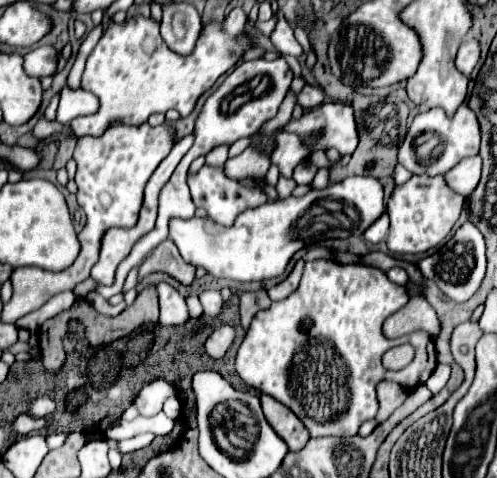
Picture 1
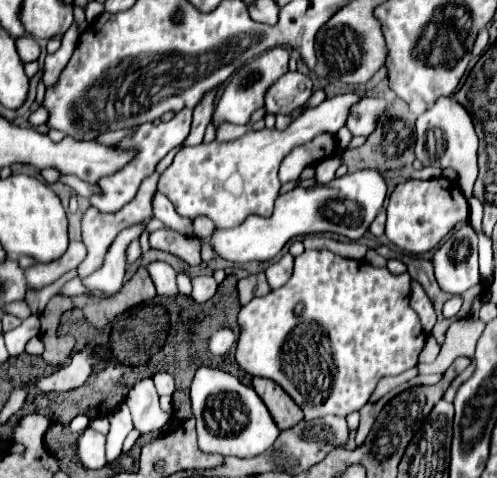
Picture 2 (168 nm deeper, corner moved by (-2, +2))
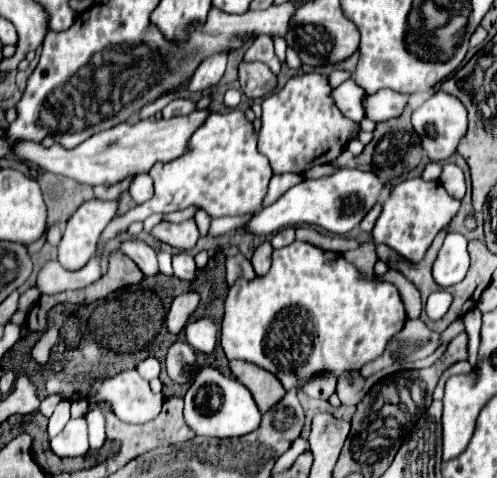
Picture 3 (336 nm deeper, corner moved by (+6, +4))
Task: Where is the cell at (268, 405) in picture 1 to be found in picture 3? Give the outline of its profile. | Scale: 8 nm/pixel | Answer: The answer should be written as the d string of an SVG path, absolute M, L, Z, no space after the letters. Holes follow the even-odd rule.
M230 360L230 370L252 392L262 414L268 412L268 408L272 408L272 404L278 404L282 400L282 396L286 394L286 390L282 388L282 384L276 380L274 374L270 374L268 370L262 370L250 362Z

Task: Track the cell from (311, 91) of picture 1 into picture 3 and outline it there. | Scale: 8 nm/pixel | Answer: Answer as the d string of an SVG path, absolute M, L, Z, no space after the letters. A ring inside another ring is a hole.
M240 62L240 86L248 98L266 98L276 90L278 78L272 70L260 62Z

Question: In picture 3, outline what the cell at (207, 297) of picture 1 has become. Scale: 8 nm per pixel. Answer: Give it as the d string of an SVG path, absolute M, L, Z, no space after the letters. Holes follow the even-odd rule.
M186 252L176 254L176 256L172 258L172 266L174 266L174 274L176 274L180 280L184 280L184 282L188 282L188 284L192 284L192 282L196 280L198 268L196 268L196 262L194 262L194 258L192 258L190 254L186 254Z

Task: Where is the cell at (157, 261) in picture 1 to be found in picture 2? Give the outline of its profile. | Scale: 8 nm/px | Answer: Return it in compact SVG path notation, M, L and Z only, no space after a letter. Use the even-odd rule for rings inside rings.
M156 230L150 234L150 246L158 248L158 250L166 250L170 254L180 256L184 262L188 262L190 266L198 266L200 264L200 238L198 236L184 236L176 230Z

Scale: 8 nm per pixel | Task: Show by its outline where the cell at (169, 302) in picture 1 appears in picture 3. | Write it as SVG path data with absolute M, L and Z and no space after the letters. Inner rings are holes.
M130 240L130 242L124 242L120 250L124 254L128 254L136 262L136 266L144 272L144 276L156 276L156 274L160 274L156 250L152 250L146 242L142 242L142 240Z

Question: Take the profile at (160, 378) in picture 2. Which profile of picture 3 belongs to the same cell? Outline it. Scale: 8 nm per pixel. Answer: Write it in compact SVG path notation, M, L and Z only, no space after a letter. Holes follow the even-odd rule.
M146 358L146 360L142 360L142 362L138 364L136 370L140 372L142 378L146 378L146 380L154 380L154 378L160 376L160 362L158 362L156 358Z

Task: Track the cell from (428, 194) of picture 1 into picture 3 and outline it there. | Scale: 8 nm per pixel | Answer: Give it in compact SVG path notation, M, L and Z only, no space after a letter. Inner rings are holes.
M410 178L396 184L382 204L382 212L372 230L376 244L386 244L410 262L420 262L430 248L434 236L452 222L460 210L460 200L452 198L440 182L424 182Z

